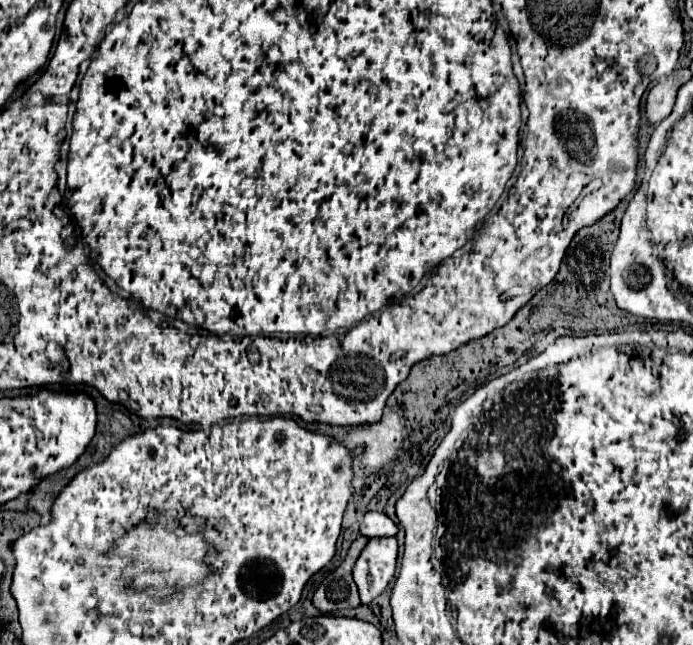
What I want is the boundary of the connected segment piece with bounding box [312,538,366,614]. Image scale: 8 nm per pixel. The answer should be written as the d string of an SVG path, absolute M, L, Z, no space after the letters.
M358 538L356 542L352 542L344 562L332 574L328 574L322 580L322 584L316 588L312 596L312 604L320 612L330 614L330 612L344 610L344 608L356 608L360 604L358 590L352 580L352 566L356 558L360 556L364 544L366 544L366 538Z

